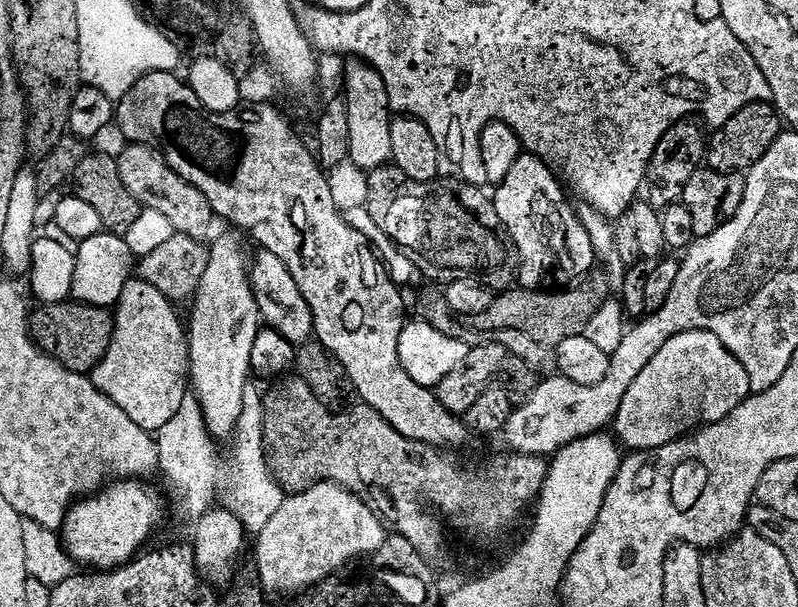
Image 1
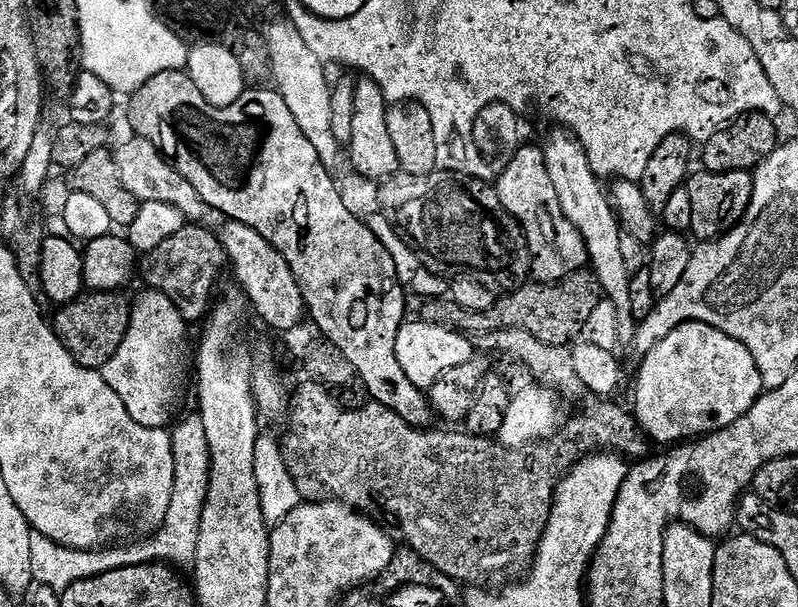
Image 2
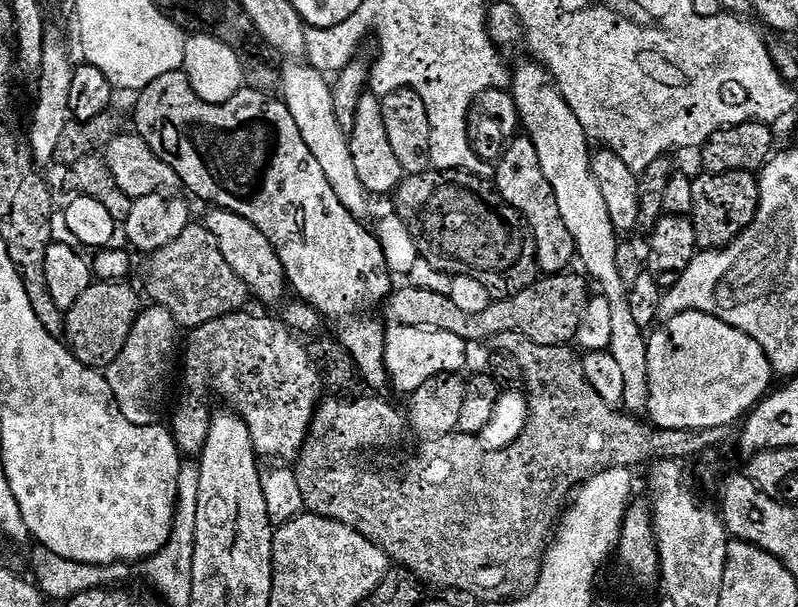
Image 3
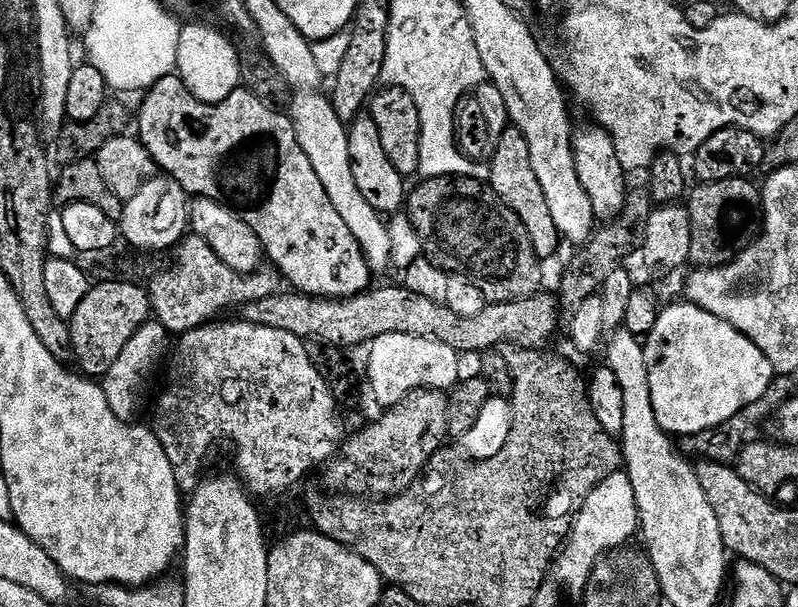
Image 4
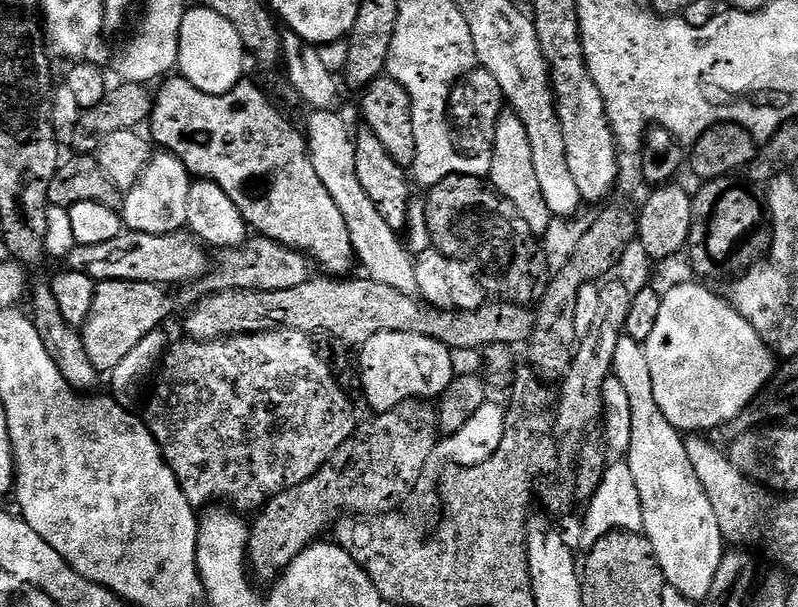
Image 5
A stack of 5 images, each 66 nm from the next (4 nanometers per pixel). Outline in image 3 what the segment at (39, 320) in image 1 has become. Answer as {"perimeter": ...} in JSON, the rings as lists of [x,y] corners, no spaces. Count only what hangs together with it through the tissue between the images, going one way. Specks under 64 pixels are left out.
{"perimeter":[[[94,282],[66,310],[64,318],[64,335],[66,347],[78,362],[88,368],[106,370],[122,354],[122,346],[126,346],[126,338],[130,338],[130,330],[142,311],[141,293],[136,293],[128,282]]]}

